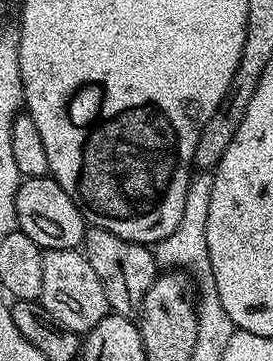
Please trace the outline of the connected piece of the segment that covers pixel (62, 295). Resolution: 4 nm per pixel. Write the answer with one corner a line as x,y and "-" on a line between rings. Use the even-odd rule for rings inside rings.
81,250
46,251
42,256
44,285
40,302
60,325
70,331
85,333
91,331
110,311
108,297
104,297
104,285
96,277
96,269
86,260

